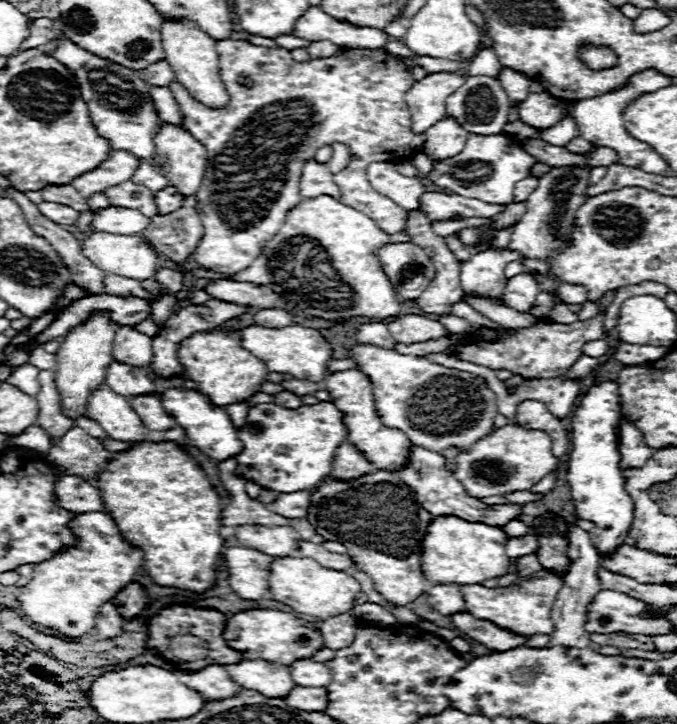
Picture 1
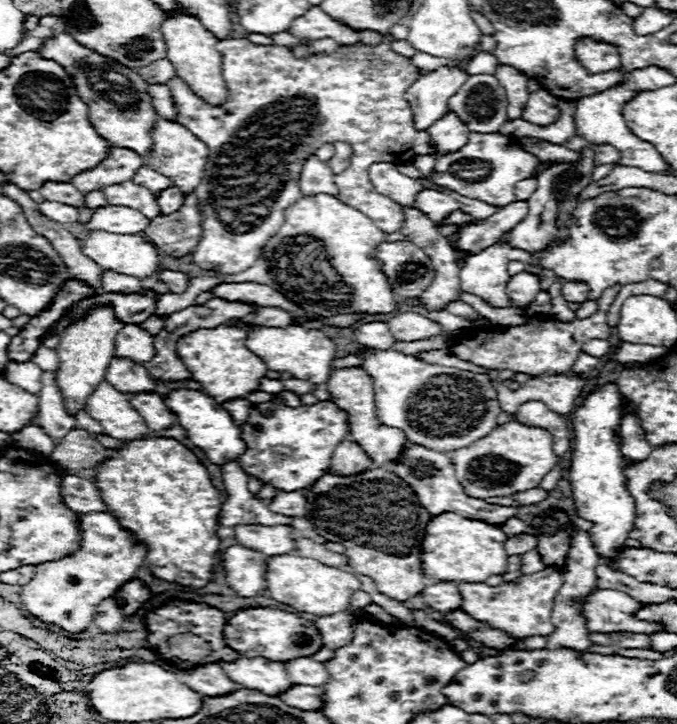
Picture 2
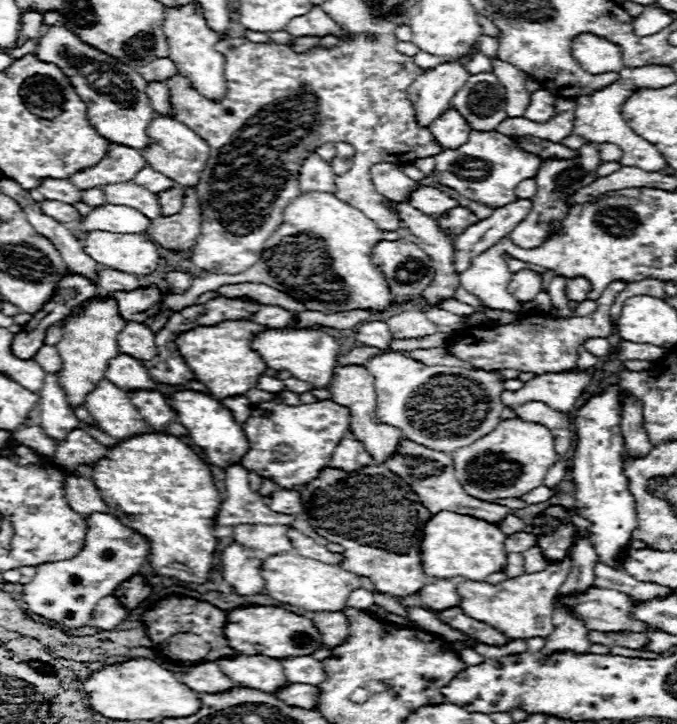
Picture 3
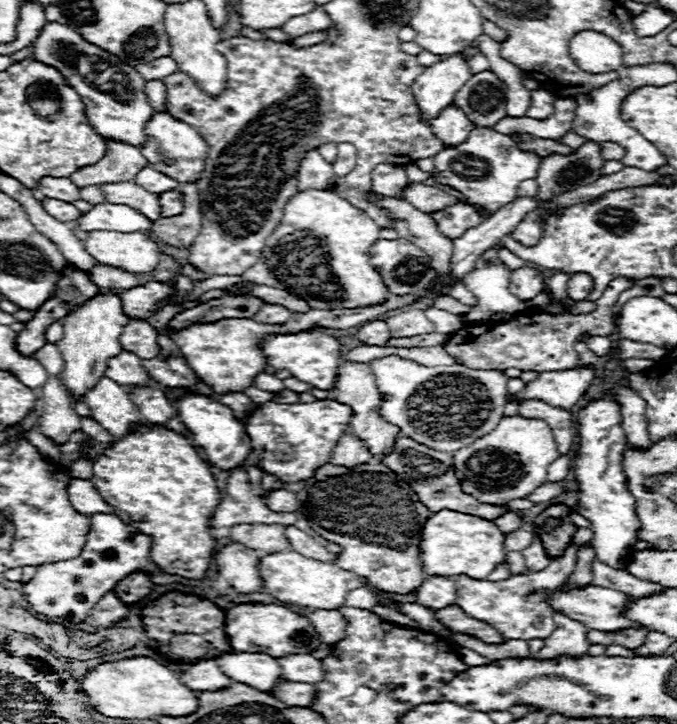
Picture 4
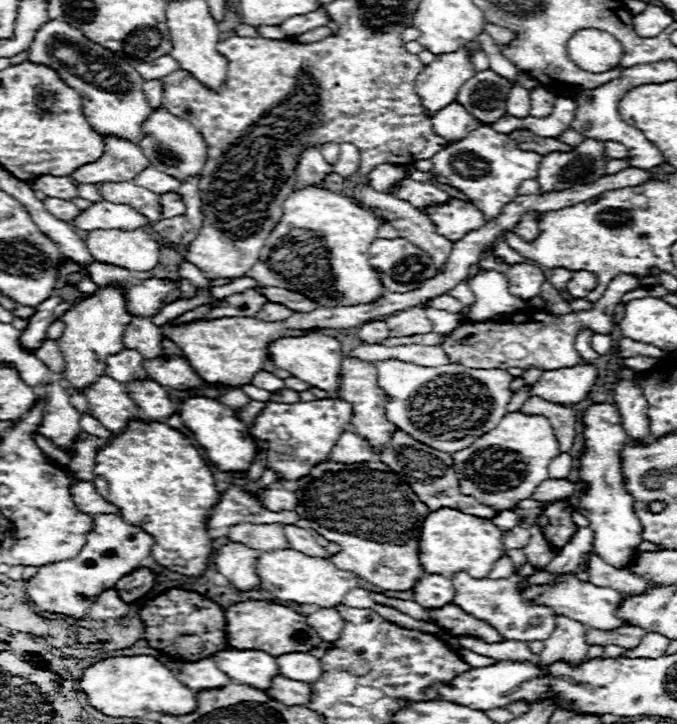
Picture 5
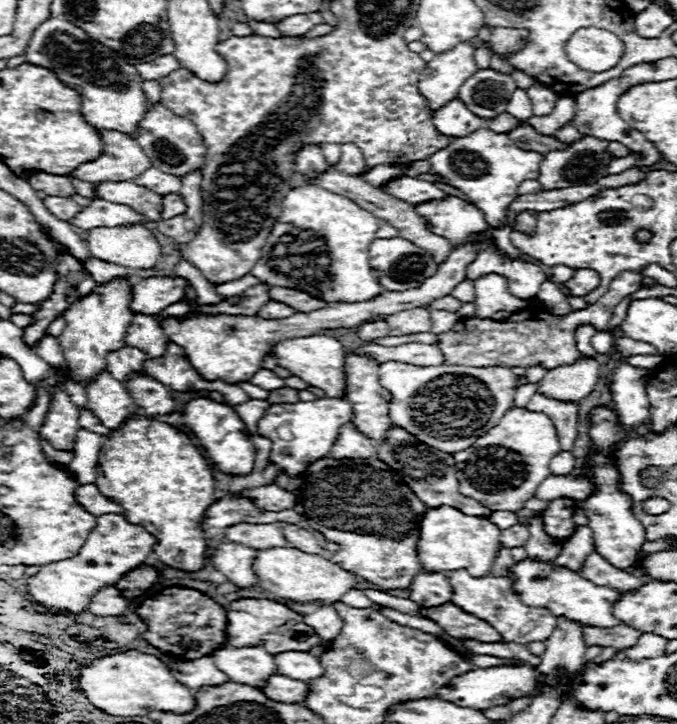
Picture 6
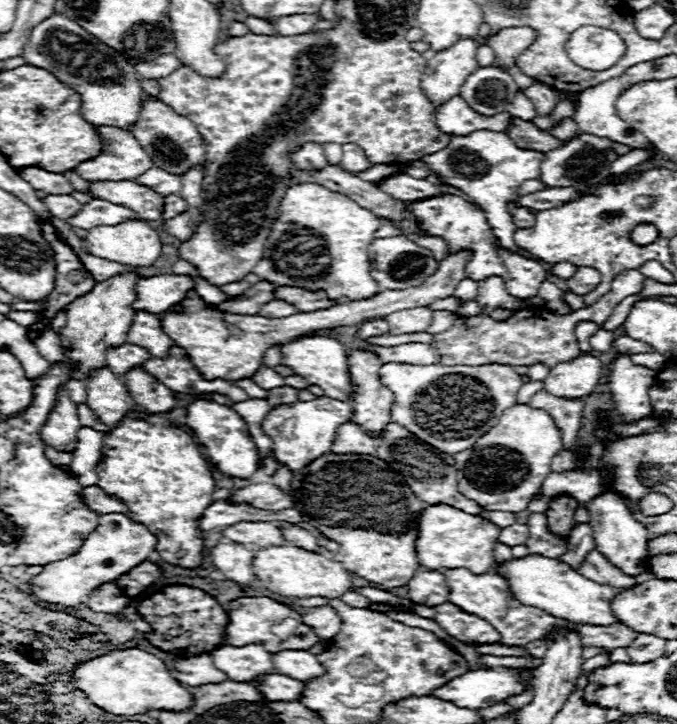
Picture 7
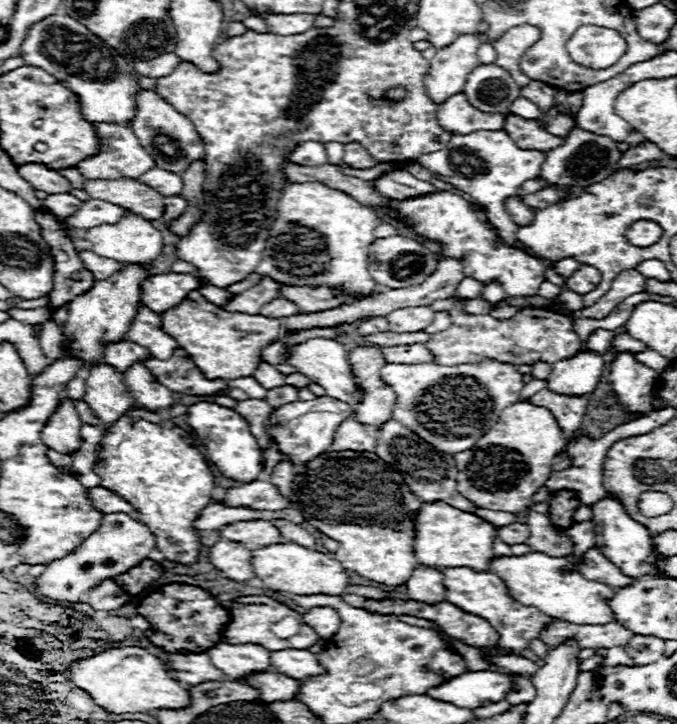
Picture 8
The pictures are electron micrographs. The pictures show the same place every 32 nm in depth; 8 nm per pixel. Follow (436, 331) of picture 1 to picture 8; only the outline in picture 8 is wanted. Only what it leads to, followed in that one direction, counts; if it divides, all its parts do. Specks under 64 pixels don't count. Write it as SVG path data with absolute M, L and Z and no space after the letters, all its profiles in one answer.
M408 306L390 312L386 318L392 332L420 332L434 320L434 314L430 306Z

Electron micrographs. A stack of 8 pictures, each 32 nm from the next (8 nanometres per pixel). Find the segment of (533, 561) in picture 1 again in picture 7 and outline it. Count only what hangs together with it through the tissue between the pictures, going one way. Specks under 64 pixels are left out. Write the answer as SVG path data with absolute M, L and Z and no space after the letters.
M532 514L528 518L530 538L526 540L528 552L538 552L542 556L562 556L568 550L568 538L556 536L548 530L548 520L544 514Z

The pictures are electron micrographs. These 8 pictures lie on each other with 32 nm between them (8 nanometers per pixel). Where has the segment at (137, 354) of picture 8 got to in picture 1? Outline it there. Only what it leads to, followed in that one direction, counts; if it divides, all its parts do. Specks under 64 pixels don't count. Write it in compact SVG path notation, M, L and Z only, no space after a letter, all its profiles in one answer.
M112 360L106 372L106 384L124 396L138 396L138 392L156 392L156 384L148 378L144 368L134 368Z

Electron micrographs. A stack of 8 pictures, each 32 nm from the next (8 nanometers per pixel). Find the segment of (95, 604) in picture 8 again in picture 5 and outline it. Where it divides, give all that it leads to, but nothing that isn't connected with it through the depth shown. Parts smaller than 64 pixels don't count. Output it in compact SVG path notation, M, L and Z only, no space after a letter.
M114 588L104 590L96 602L90 606L90 616L94 620L108 620L108 618L122 618L128 614L128 604L118 596Z

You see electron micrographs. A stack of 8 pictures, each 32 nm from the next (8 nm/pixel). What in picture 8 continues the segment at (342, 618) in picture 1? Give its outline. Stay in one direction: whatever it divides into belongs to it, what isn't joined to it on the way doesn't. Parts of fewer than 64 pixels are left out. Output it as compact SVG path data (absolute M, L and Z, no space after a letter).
M320 606L320 608L312 608L304 614L304 622L310 624L320 638L330 638L334 636L334 632L338 632L340 628L340 616L338 612L334 612L334 608L326 608L326 606Z

